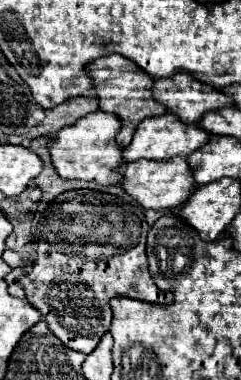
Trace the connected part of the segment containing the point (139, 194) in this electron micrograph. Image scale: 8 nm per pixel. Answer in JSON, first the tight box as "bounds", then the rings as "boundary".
{"bounds":[119,156,195,210],"boundary":[[[181,156],[169,160],[137,160],[135,164],[123,164],[119,166],[119,174],[123,176],[121,188],[145,210],[173,210],[183,204],[187,196],[191,196],[191,190],[195,190],[195,184],[191,184],[191,172],[187,172],[187,160]]]}

